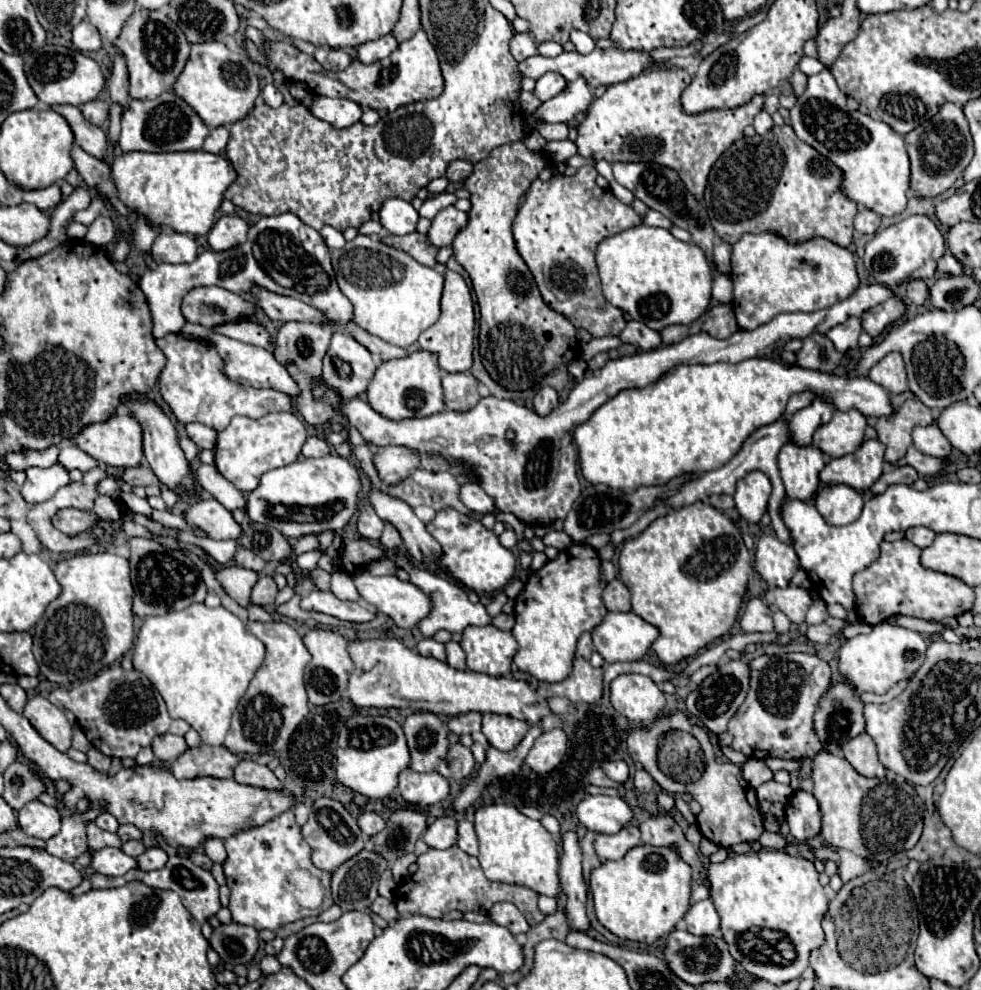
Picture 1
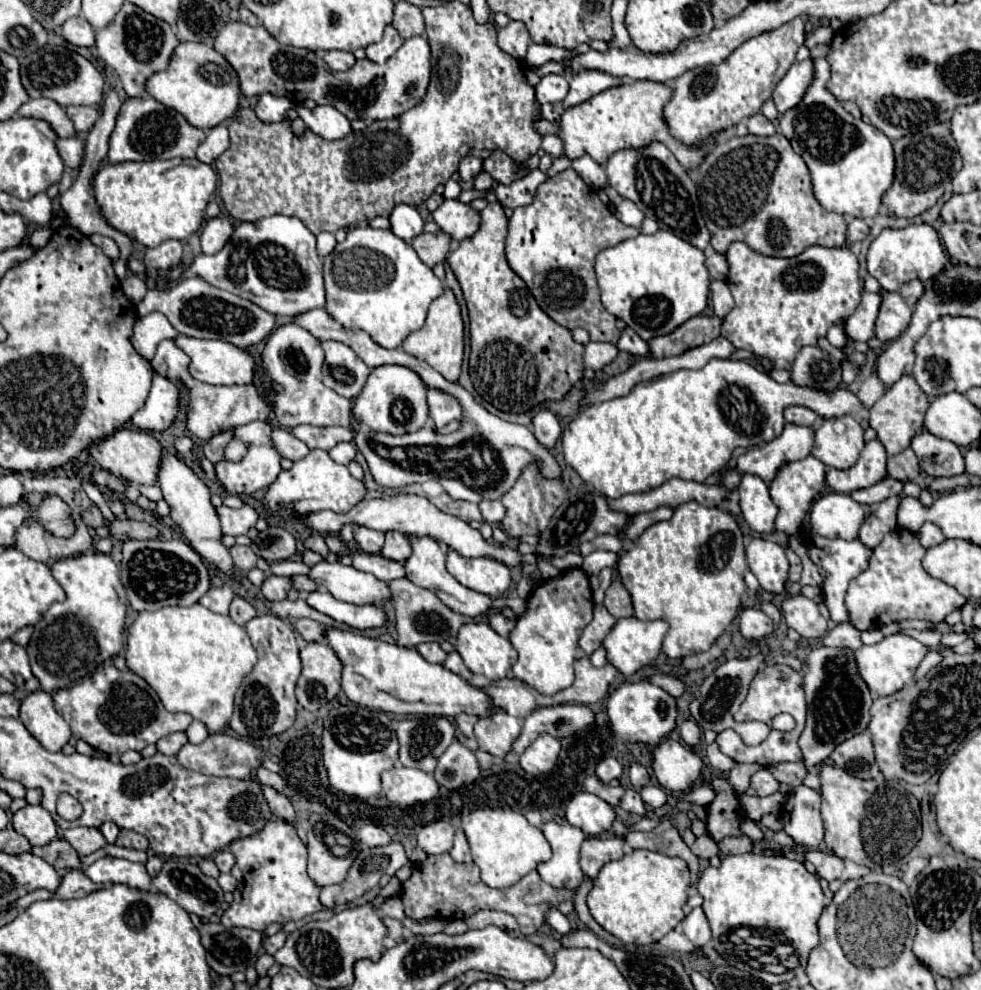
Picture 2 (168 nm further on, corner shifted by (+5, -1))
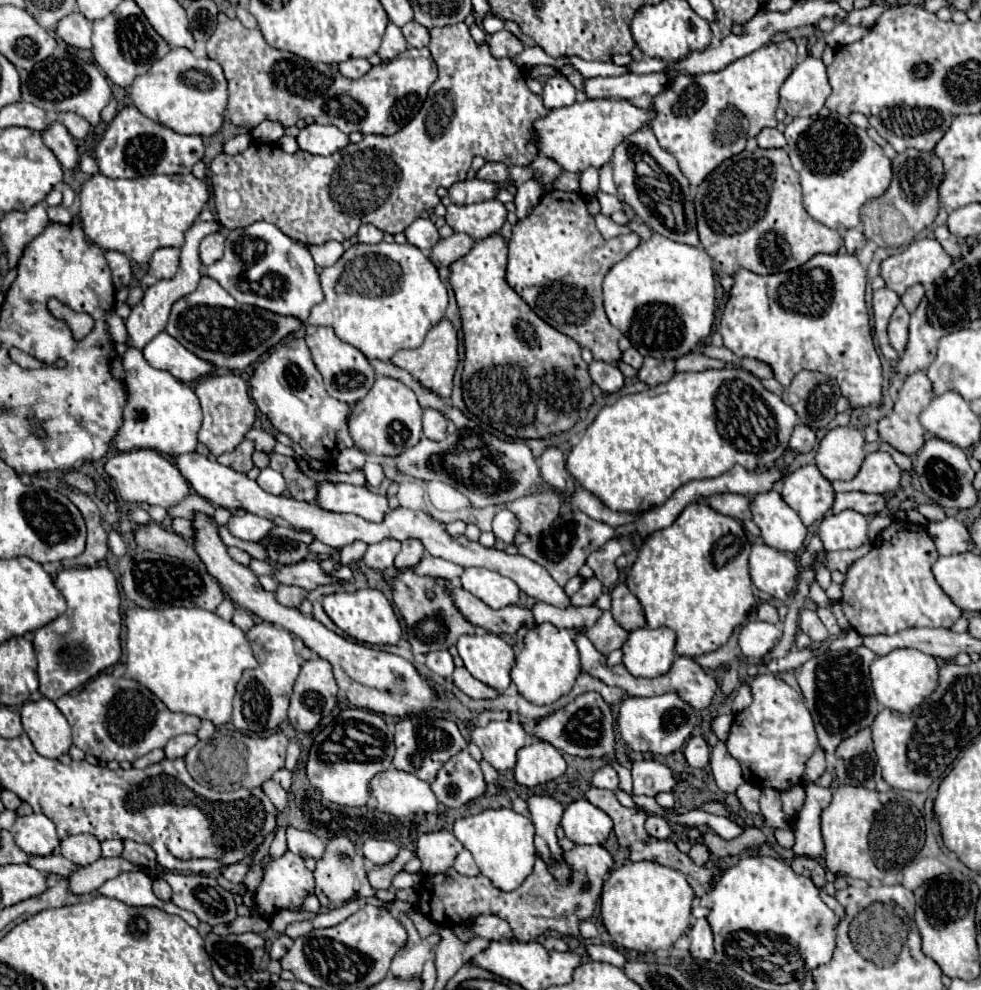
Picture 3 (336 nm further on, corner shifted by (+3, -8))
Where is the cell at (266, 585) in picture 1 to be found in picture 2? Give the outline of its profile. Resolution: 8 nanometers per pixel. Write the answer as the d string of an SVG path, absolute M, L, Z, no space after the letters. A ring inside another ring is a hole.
M270 575L264 579L260 591L262 591L264 599L268 599L268 601L282 601L282 599L286 599L286 593L290 591L290 587L292 587L290 577Z

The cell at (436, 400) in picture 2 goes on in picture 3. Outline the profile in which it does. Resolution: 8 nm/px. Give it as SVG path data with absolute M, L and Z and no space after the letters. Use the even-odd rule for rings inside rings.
M426 408L424 416L422 416L422 434L428 440L444 440L446 438L446 418L434 410L434 408Z

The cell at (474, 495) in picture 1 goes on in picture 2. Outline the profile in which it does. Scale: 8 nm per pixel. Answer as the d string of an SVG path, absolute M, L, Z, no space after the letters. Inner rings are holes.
M482 501L482 503L478 503L478 507L480 507L484 521L488 521L488 523L500 523L504 519L506 509L500 501Z

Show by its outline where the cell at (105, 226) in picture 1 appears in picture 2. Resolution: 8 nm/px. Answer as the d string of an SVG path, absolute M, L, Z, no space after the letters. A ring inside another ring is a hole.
M90 235L90 241L94 245L98 245L110 259L118 259L120 251L118 251L118 245L110 239L110 237L102 237L102 235Z

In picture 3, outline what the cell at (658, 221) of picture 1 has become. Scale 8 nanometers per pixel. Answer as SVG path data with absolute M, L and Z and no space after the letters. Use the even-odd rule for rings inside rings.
M598 190L598 192L596 192L596 200L600 202L600 212L602 212L604 216L610 216L610 214L614 214L614 212L620 212L620 210L624 210L622 202L618 200L618 196L604 194L602 190Z

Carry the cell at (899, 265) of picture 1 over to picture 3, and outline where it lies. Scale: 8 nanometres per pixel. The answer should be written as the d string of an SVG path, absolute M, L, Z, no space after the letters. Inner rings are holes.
M924 238L912 242L900 254L882 262L882 278L890 290L898 296L914 284L930 284L938 280L952 264L952 258L944 252L936 238Z

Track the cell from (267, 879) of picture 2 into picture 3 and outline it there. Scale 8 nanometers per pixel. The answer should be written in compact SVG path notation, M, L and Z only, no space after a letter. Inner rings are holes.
M292 852L282 858L264 858L264 880L256 890L256 910L270 918L282 908L294 908L314 892L314 876L306 868L304 860Z

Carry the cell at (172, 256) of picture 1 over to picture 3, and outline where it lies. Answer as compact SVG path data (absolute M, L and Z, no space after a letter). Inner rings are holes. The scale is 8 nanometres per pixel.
M160 248L154 252L154 256L150 260L148 274L152 274L158 280L170 280L176 276L178 264L180 264L180 250L178 248Z

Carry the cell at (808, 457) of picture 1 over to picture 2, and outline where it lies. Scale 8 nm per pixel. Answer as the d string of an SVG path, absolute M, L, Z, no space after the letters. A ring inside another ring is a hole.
M808 455L808 457L800 459L800 461L784 463L776 471L774 481L770 483L770 495L772 495L772 501L778 505L778 519L776 519L776 529L778 531L782 531L786 535L794 535L794 533L800 531L800 525L804 523L806 513L812 507L812 501L826 487L824 475L826 475L826 465L820 459L816 459L814 455Z

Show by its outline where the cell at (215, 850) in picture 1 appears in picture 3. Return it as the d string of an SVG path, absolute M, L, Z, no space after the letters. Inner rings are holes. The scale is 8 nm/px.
M238 862L238 864L232 864L232 866L228 866L224 870L224 878L230 880L230 882L242 882L244 876L246 876L246 872L248 872L248 864Z

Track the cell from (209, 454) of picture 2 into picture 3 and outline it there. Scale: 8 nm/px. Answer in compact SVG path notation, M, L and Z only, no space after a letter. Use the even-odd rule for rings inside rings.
M256 428L250 430L246 434L246 438L250 438L253 441L255 450L257 451L271 452L276 444L276 440L272 434L268 434L264 430L256 430Z

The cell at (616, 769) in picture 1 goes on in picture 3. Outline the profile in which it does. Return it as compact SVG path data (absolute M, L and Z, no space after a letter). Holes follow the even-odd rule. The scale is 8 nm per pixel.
M602 766L600 770L594 772L592 784L596 788L608 788L608 790L616 790L618 788L618 774L612 766Z

